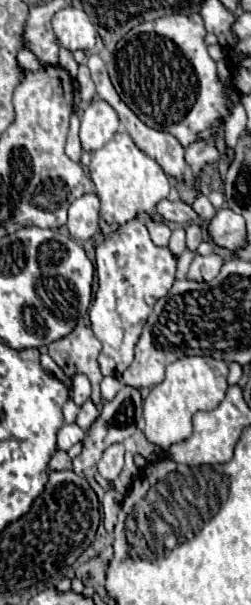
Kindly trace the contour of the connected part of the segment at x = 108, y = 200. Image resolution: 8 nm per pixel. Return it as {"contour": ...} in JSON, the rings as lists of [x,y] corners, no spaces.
{"contour":[[[116,133],[102,149],[94,151],[88,171],[102,203],[100,217],[108,225],[124,225],[126,221],[136,219],[140,213],[154,215],[158,201],[166,199],[170,191],[170,183],[162,167],[152,157],[142,153],[128,133]]]}

